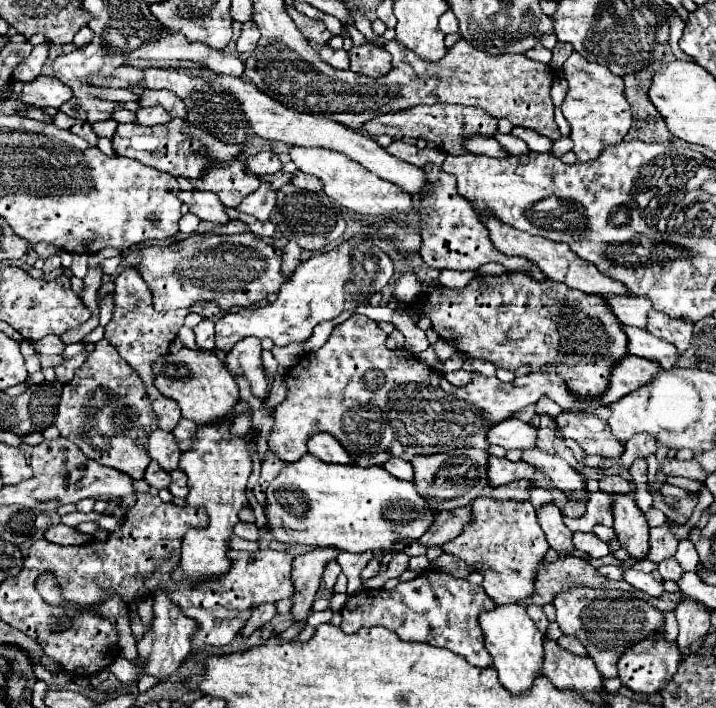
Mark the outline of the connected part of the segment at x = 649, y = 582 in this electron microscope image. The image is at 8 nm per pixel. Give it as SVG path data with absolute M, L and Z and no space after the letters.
M625 570L623 572L623 580L629 582L633 588L643 590L649 596L663 596L663 580L655 580L653 574L645 574L645 572L637 572L637 570Z

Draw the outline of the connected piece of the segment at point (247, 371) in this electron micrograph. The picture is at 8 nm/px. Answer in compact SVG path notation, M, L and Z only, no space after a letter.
M245 338L227 354L225 366L231 374L245 374L251 382L251 392L255 398L267 398L267 378L261 372L261 340Z

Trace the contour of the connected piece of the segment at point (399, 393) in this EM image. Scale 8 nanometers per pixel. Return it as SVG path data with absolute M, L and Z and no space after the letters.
M351 316L347 322L335 326L331 338L321 350L305 354L301 362L285 374L287 396L273 412L275 422L267 438L269 450L279 460L295 462L297 458L301 458L301 454L307 452L307 438L317 432L329 432L331 436L335 436L343 444L343 448L353 456L353 462L363 468L383 466L389 458L401 458L409 462L417 454L437 454L455 448L487 450L489 442L485 438L485 432L493 424L511 418L515 410L535 404L541 396L551 398L563 410L591 410L597 406L617 402L619 398L637 390L637 386L645 386L645 382L651 382L653 374L657 374L659 370L659 362L627 354L625 358L621 358L621 362L617 362L617 366L613 366L609 390L605 390L605 394L601 394L599 400L575 398L575 394L569 390L569 386L565 386L565 380L557 374L557 370L553 370L553 366L547 366L543 372L529 372L525 376L517 376L511 384L503 384L495 376L487 378L475 372L473 380L467 386L453 386L439 372L413 358L411 352L403 348L387 348L385 340L387 334L373 320L369 320L367 316Z

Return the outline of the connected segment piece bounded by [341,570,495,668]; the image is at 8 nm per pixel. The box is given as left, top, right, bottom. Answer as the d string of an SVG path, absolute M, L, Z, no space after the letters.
M425 570L409 582L399 582L393 590L361 590L341 608L341 630L353 634L363 626L383 626L407 642L425 642L461 654L473 666L491 666L493 660L485 650L483 632L477 622L479 614L495 608L481 586L453 578L445 572Z

